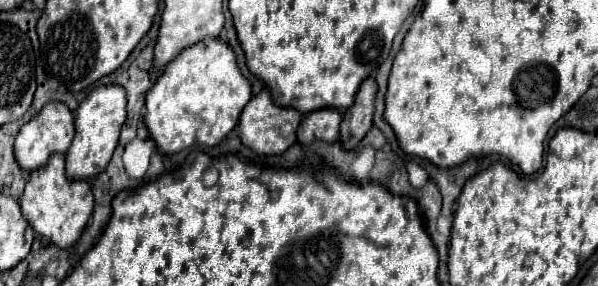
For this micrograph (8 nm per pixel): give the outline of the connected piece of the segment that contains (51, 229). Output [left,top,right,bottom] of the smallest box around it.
[19,154,93,248]

